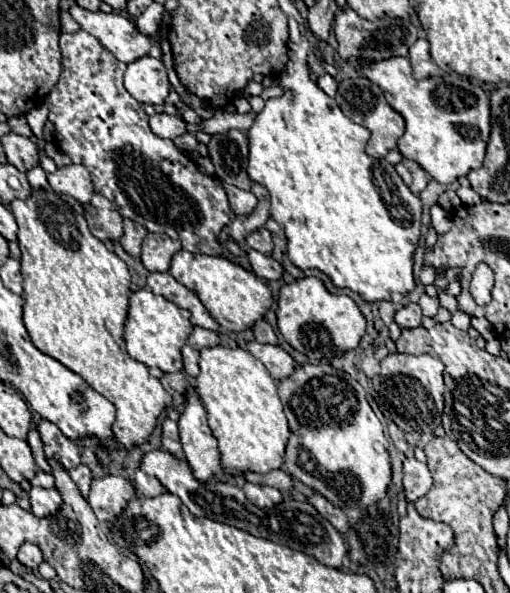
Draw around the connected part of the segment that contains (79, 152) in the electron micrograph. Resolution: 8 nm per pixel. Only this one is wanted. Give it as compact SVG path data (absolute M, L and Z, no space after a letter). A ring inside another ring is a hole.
M63 32L59 46L63 54L63 72L59 82L45 98L49 120L55 124L57 148L65 152L73 164L83 164L91 172L95 192L107 200L113 200L123 218L143 224L149 232L163 232L167 236L173 236L175 232L175 238L181 240L183 250L189 250L193 254L219 256L221 244L217 242L217 234L231 220L231 208L223 184L217 178L203 174L197 164L185 156L171 140L159 138L151 132L149 116L123 86L123 74L127 66L121 64L93 36L89 36L89 32Z

